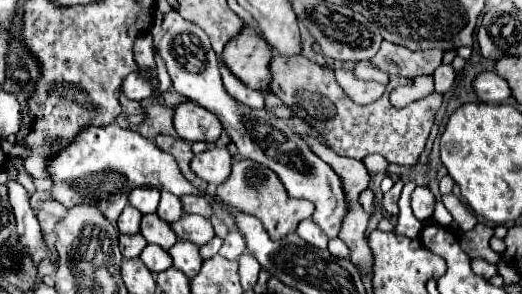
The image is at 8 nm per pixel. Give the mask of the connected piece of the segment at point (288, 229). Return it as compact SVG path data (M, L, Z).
M240 160L240 162L232 164L230 178L218 186L216 194L222 202L234 206L234 210L242 210L242 214L256 216L264 224L270 238L274 238L274 240L282 240L284 236L296 232L298 224L306 218L310 218L314 212L312 202L290 198L286 188L282 188L280 178L270 168L266 168L254 160Z

